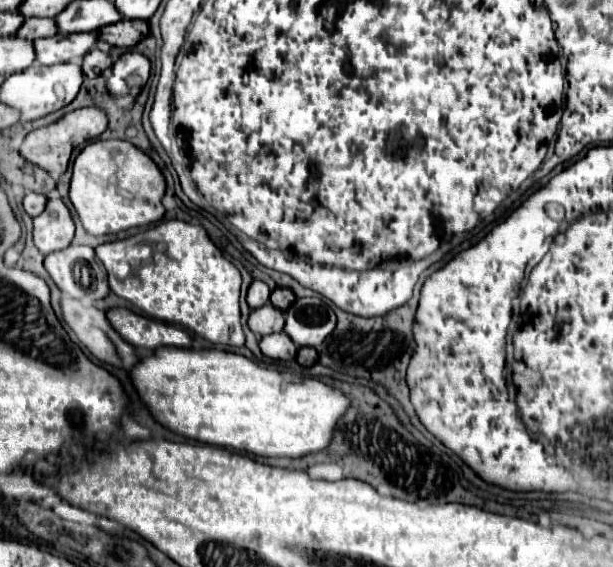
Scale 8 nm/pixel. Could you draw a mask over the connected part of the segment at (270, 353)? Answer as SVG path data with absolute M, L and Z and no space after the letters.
M274 333L270 337L260 339L260 351L264 357L270 357L270 359L292 361L296 357L298 347L290 341L286 333Z

